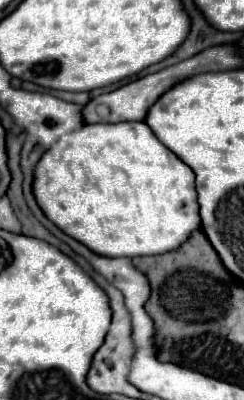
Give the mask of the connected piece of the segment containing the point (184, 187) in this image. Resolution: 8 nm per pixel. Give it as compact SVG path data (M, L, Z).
M132 121L132 123L98 123L98 125L84 125L64 137L60 137L56 143L48 147L48 151L42 155L42 159L34 167L34 181L32 181L32 193L42 209L42 213L68 237L80 241L86 245L90 251L106 255L106 257L142 257L142 255L156 255L156 253L168 253L168 249L176 249L188 233L200 227L200 213L196 205L196 185L194 185L194 173L184 165L170 149L164 149L152 131L148 131L142 121Z

